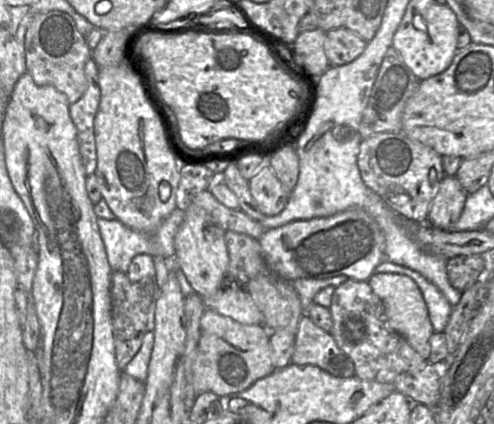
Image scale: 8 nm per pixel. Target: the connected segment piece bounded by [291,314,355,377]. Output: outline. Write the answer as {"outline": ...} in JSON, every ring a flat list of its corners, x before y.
{"outline":[[304,314,296,331,295,351,291,362,299,366,315,365,337,377,351,377,355,373,352,359,338,347,331,333,315,325]]}

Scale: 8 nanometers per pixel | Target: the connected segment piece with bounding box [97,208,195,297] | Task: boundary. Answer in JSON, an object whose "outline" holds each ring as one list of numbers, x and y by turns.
{"outline":[[175,208,169,216,167,216,159,227,153,232,141,232,133,230,119,220,105,220,97,218,97,225,102,238,108,263,113,271,127,273,129,264,133,257,138,254,149,254,151,256,162,256,166,259,166,265,169,271,174,270,179,281,181,291,184,297,195,293,194,289,187,280,185,274,177,266,175,261,174,236,184,219,184,211,180,208]]}

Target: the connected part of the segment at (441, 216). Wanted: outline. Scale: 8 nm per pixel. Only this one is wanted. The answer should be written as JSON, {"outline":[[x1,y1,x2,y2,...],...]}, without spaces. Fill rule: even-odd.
{"outline":[[445,176,430,205,427,222,434,228,451,231,462,214,468,195,455,176]]}

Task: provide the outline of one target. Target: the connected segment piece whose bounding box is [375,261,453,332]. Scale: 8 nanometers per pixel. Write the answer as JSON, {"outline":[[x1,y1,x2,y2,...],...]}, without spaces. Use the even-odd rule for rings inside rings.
{"outline":[[384,261,378,265,375,273,398,273,411,277,424,296,434,332,445,330,453,306,437,286,427,280,421,273,390,261]]}

